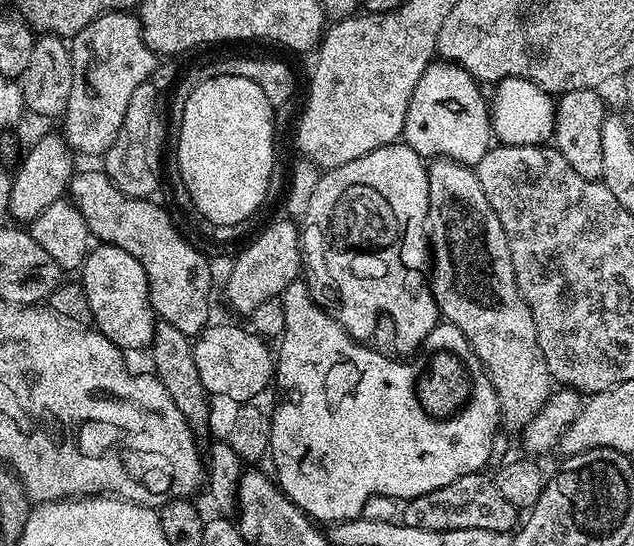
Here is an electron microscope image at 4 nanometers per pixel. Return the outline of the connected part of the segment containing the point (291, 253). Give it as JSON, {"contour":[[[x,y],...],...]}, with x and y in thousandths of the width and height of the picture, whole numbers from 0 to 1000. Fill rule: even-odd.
{"contour":[[[456,399],[429,407],[423,416],[415,414],[388,456],[382,458],[371,474],[356,511],[356,555],[369,570],[377,570],[382,581],[393,581],[401,568],[416,559],[416,551],[440,546],[454,522],[468,516],[478,491],[475,425],[472,414]]]}

